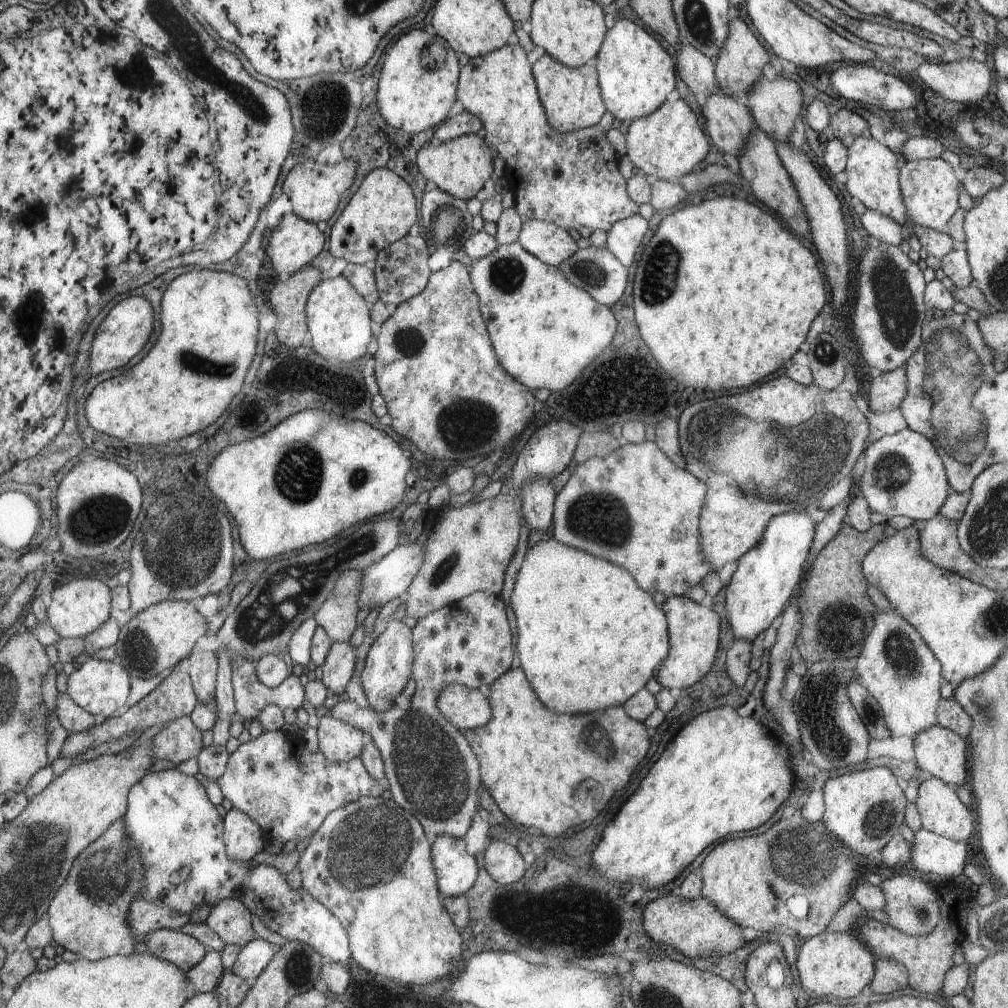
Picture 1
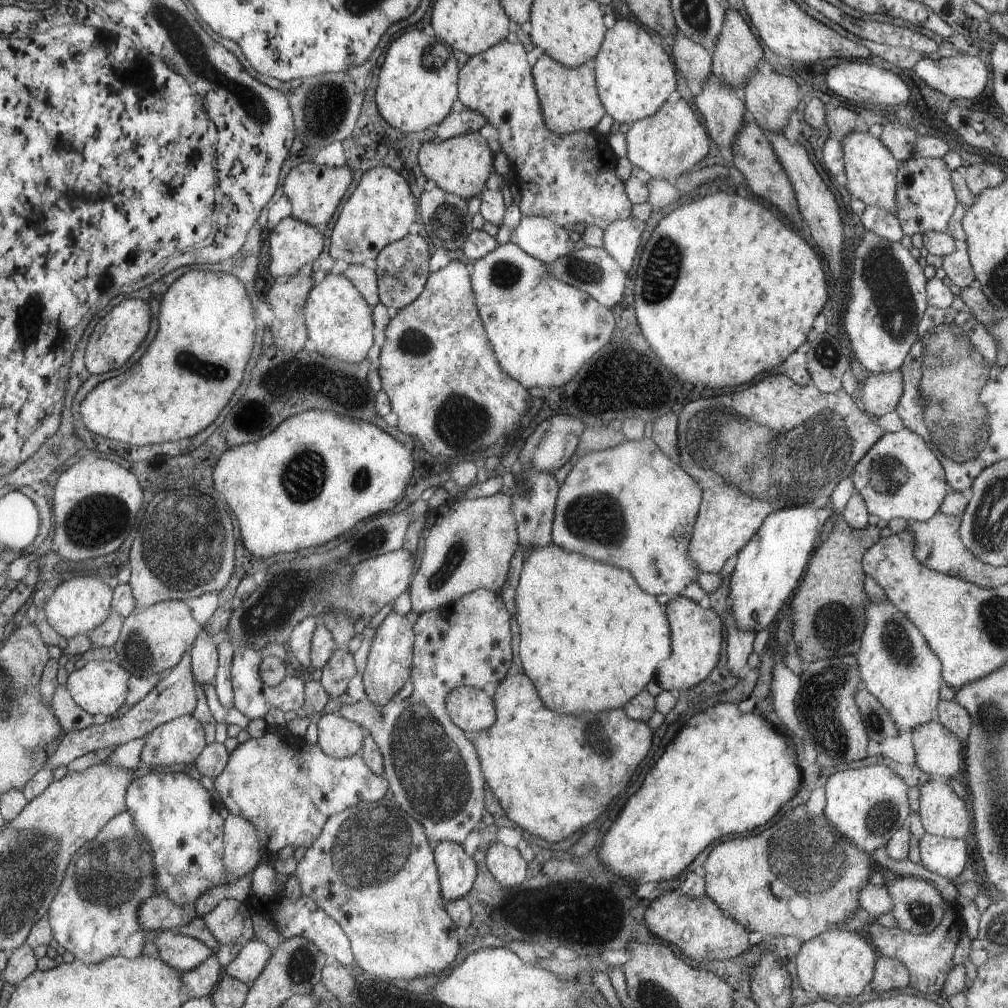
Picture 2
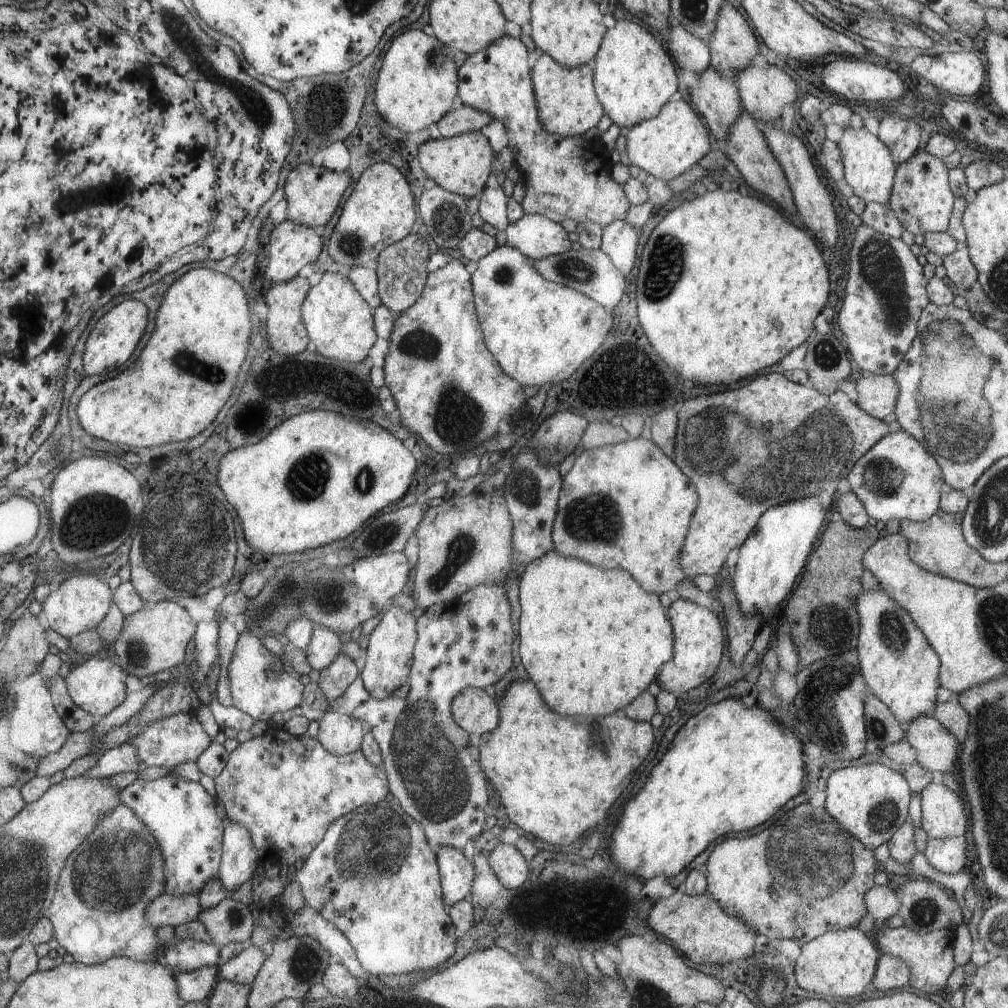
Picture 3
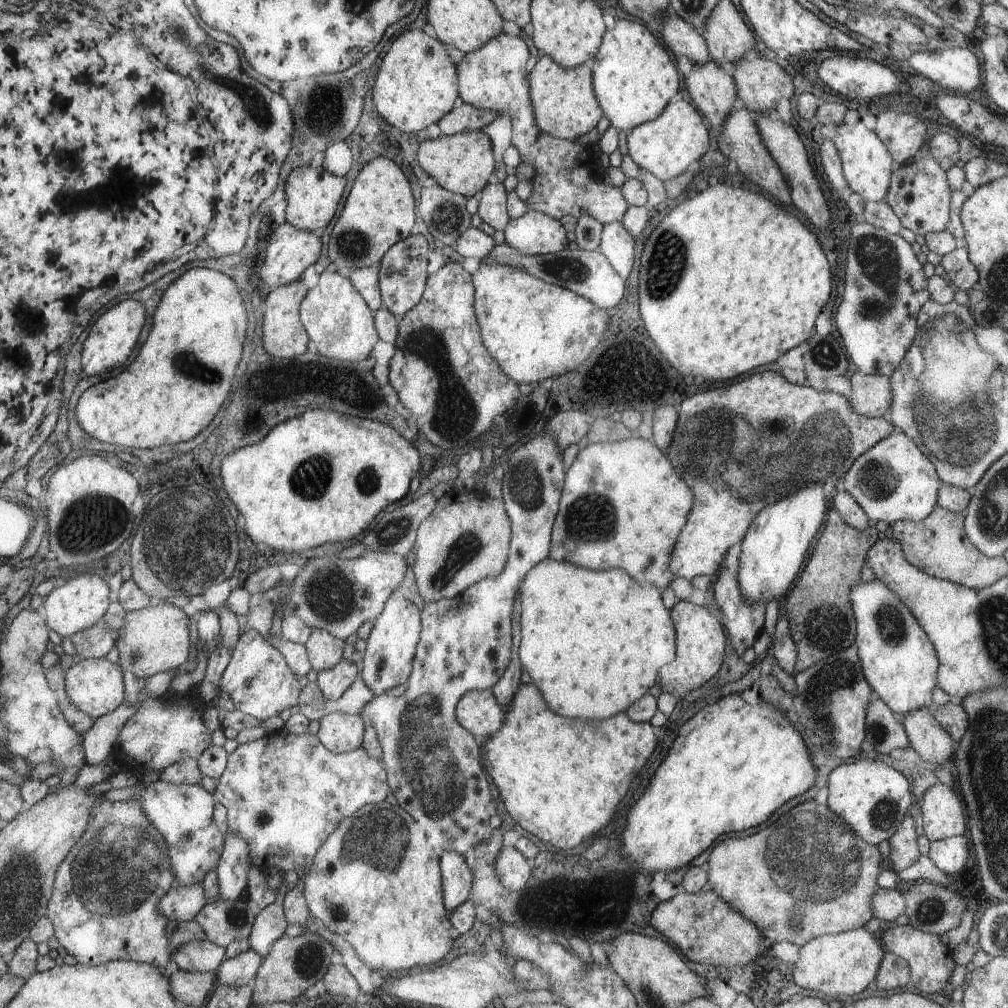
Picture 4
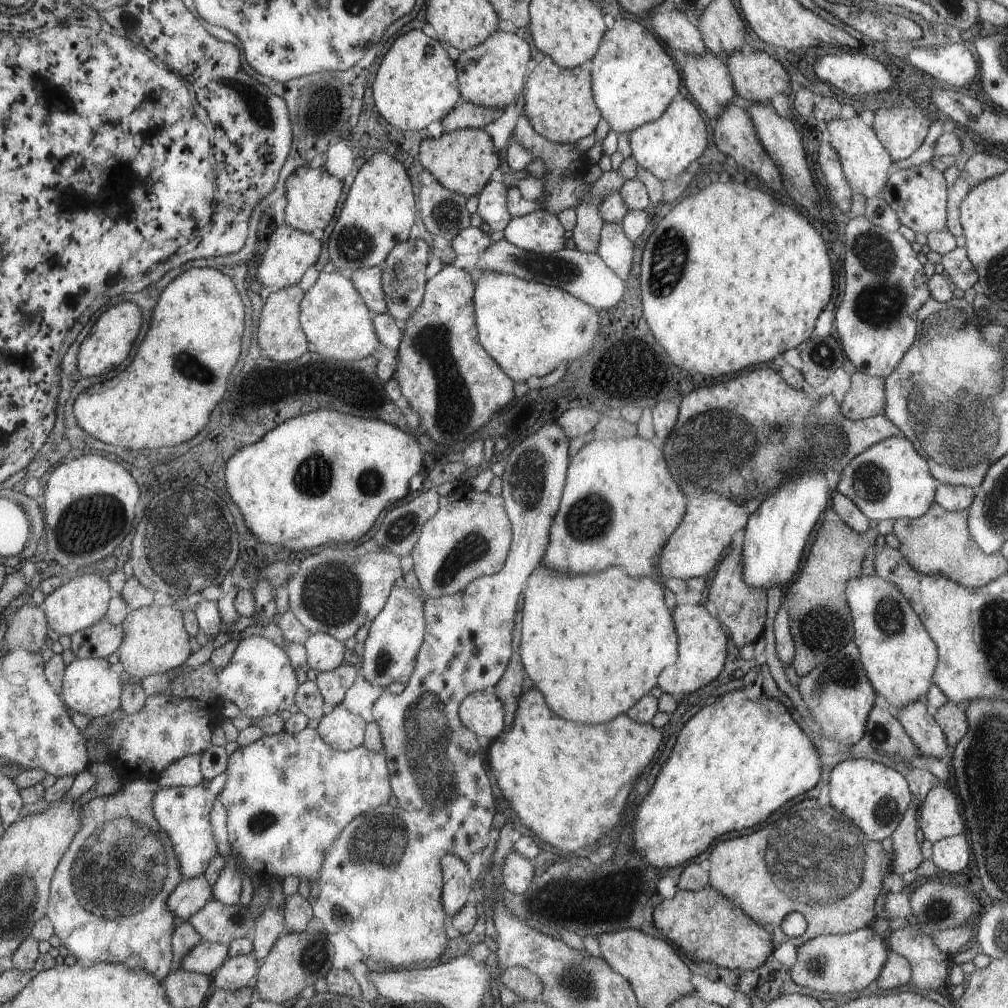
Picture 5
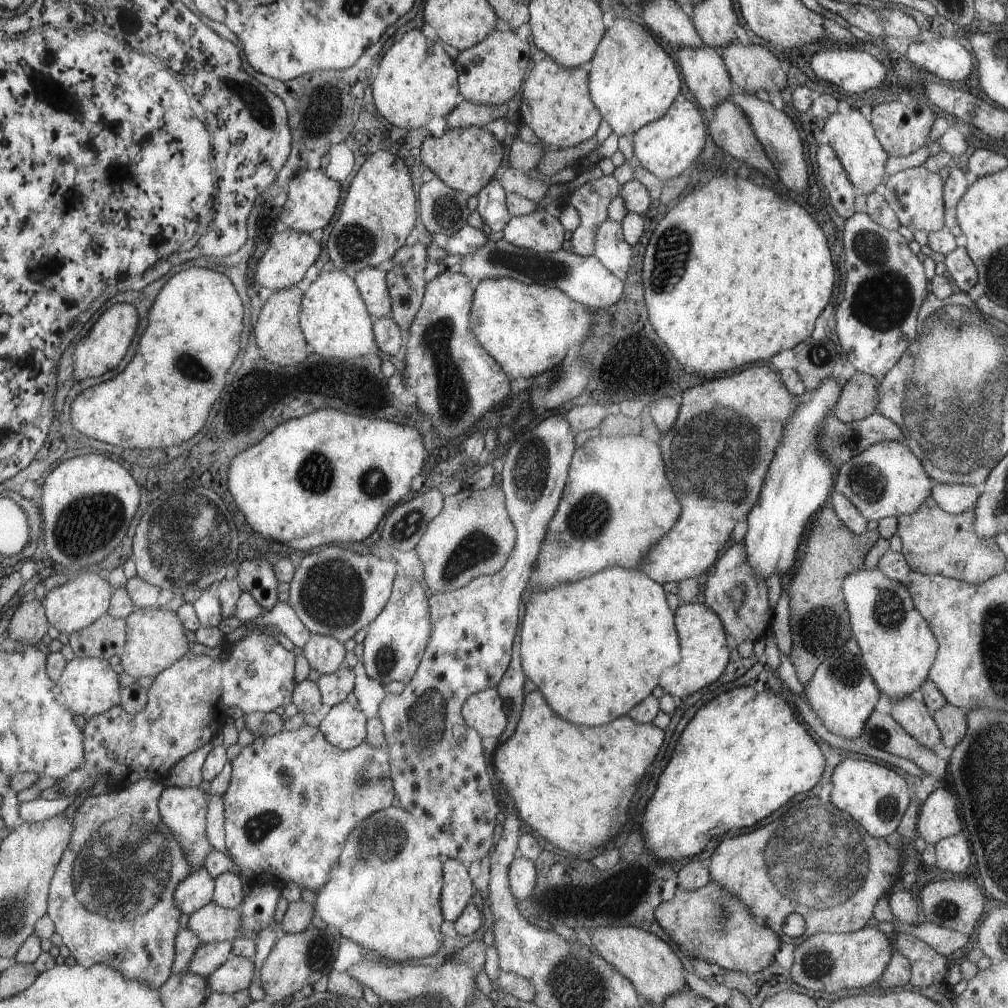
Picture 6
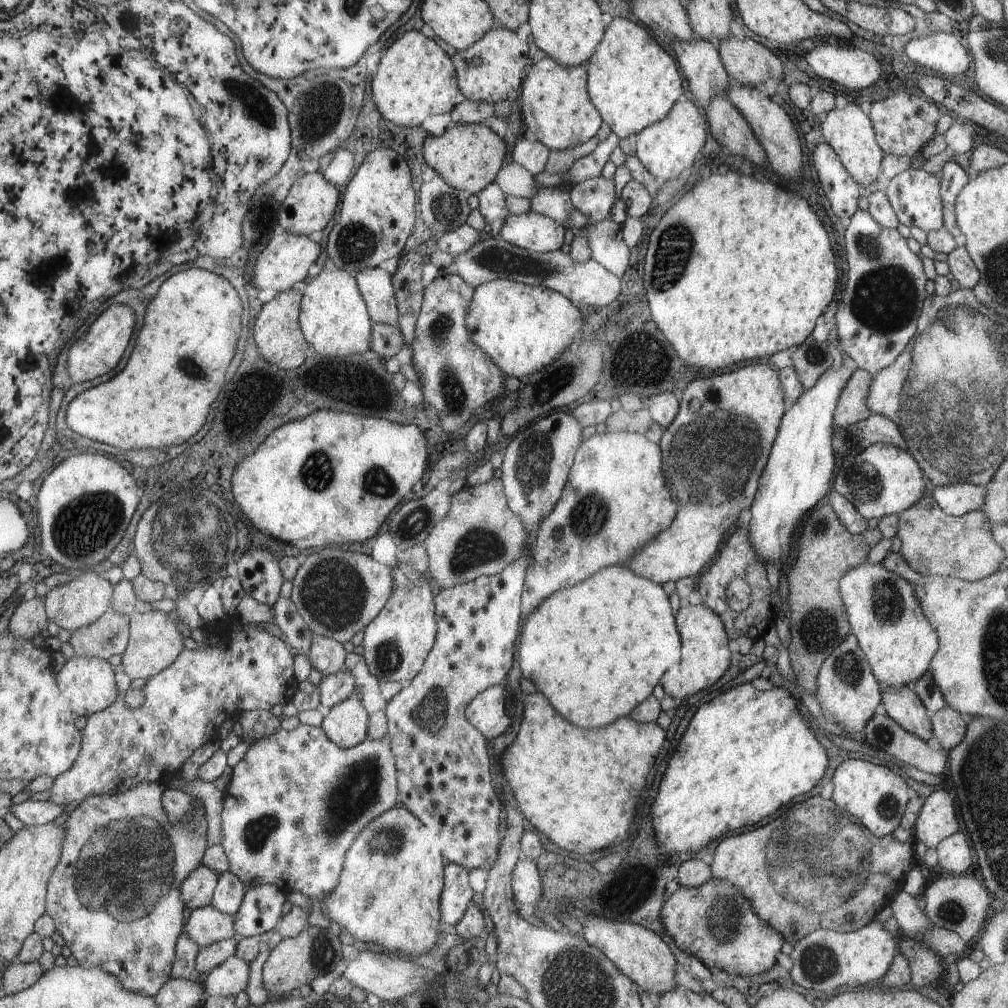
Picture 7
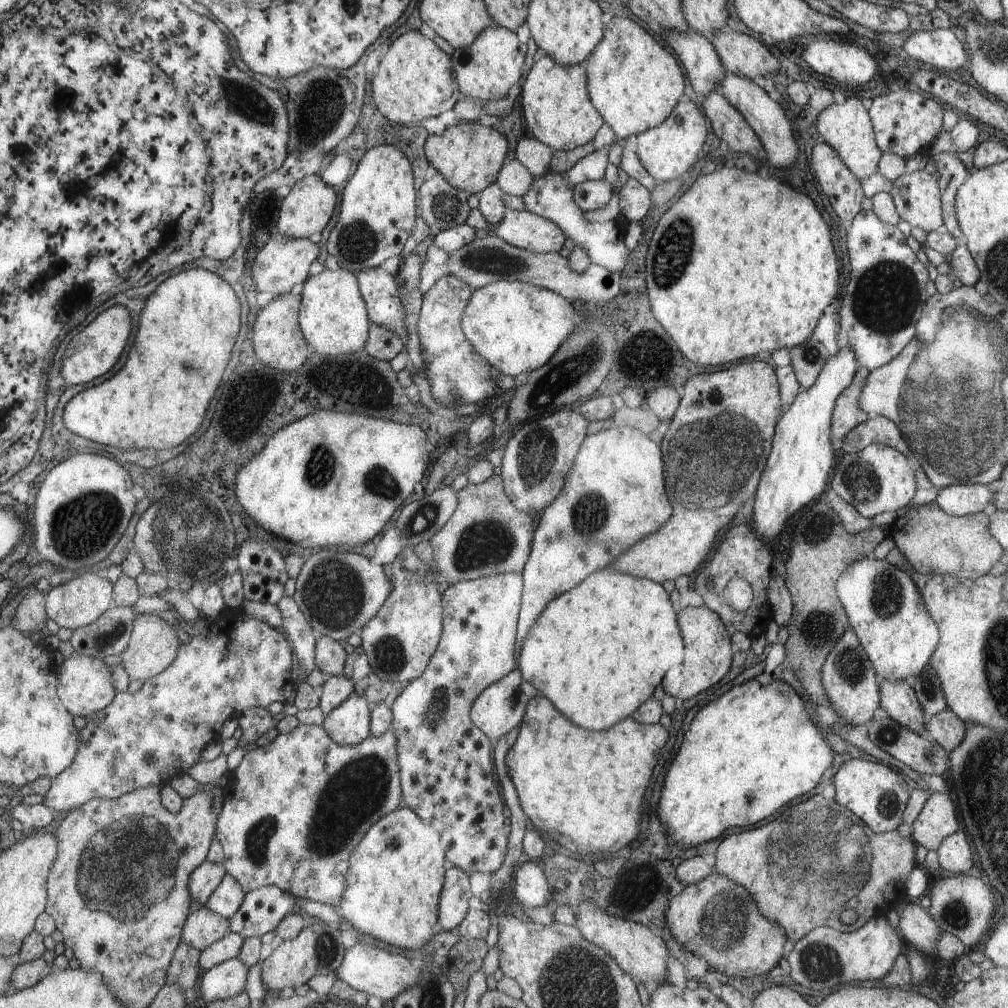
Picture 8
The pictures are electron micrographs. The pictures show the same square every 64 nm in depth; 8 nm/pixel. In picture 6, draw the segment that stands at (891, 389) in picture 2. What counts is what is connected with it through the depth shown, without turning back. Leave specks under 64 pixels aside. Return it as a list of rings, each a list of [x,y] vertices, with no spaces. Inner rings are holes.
[[[855,371],[842,390],[833,413],[842,422],[852,423],[877,412],[879,380],[860,371]]]

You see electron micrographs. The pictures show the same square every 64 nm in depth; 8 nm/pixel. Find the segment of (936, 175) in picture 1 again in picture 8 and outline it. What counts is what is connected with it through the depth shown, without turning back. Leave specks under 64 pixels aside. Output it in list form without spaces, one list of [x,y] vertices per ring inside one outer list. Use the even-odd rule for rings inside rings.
[[[925,169],[900,175],[893,181],[892,197],[898,216],[927,233],[942,226],[938,180]]]

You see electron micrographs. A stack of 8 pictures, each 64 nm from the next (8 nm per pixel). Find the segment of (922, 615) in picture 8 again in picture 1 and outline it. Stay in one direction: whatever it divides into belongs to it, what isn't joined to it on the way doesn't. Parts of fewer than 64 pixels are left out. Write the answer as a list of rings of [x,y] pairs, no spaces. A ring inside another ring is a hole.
[[[892,608],[888,612],[876,612],[874,618],[876,618],[874,628],[865,639],[861,654],[858,656],[855,668],[858,682],[874,696],[882,708],[886,726],[890,728],[890,737],[910,736],[914,740],[914,736],[922,730],[929,730],[930,726],[937,725],[937,709],[941,703],[940,688],[945,682],[941,662],[930,651],[918,630]]]

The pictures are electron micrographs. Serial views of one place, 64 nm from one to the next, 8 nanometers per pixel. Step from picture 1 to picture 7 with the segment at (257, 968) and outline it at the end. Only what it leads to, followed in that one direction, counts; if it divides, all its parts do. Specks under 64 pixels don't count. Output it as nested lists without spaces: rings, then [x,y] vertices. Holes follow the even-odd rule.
[[[234,954],[200,979],[205,987],[206,996],[227,997],[246,990],[249,972],[249,962]]]

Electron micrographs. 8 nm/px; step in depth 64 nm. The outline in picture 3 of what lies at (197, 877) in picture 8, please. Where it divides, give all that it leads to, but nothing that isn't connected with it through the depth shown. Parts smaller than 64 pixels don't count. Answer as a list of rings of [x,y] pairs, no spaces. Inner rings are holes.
[[[162,893],[148,906],[149,922],[168,929],[196,920],[201,914],[200,895],[168,895]]]

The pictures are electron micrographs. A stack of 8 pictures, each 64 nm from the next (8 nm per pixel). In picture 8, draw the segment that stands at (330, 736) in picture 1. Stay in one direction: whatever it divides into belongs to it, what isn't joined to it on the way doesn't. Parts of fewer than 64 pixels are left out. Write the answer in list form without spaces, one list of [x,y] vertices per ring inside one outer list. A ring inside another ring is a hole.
[[[354,693],[326,714],[321,726],[335,743],[352,747],[370,736],[371,710],[368,697]]]

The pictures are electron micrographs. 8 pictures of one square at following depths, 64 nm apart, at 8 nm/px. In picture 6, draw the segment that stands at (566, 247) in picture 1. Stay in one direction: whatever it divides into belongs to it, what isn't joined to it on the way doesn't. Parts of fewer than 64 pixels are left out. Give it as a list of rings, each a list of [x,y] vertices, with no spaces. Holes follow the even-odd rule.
[[[546,208],[527,215],[511,217],[503,232],[503,238],[509,243],[538,253],[562,249],[566,234],[556,213]]]

